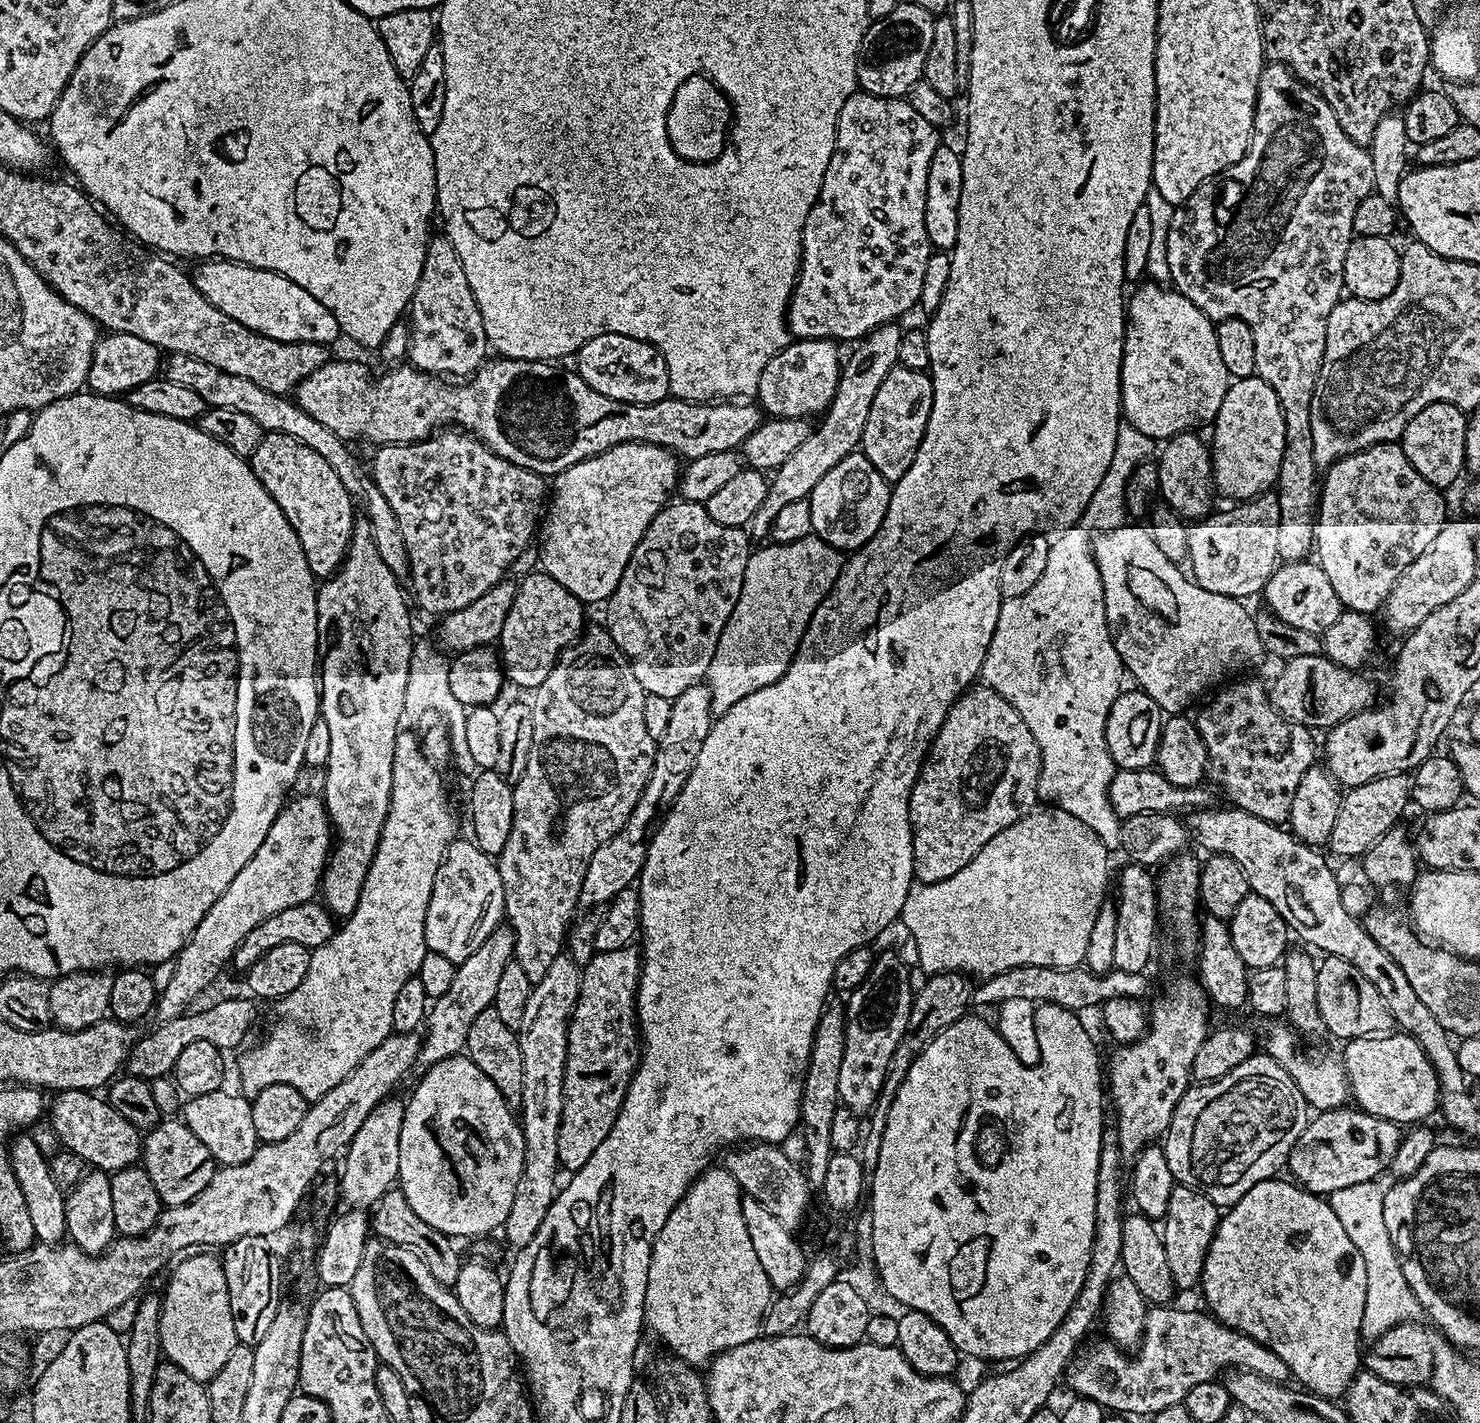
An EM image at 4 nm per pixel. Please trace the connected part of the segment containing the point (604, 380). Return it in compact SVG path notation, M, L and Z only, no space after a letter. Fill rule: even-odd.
M603 332L590 342L586 342L574 353L574 370L584 379L586 386L598 390L598 394L606 394L606 398L614 398L618 402L627 404L653 404L659 400L669 399L668 367L662 354L652 344L642 342L638 338L630 338L626 334Z

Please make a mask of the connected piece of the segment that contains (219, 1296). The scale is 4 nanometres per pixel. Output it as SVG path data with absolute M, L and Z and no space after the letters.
M192 1254L184 1259L188 1258L171 1269L168 1289L162 1292L160 1346L163 1355L171 1363L182 1366L190 1378L209 1382L225 1365L238 1341L230 1314L223 1263L215 1255Z

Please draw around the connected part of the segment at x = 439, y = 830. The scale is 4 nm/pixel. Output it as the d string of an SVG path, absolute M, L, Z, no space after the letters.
M407 730L396 733L394 766L392 767L392 801L388 807L388 817L376 847L376 857L372 859L372 865L364 879L364 888L360 892L358 906L353 910L351 916L343 921L344 928L337 927L326 943L312 949L310 970L306 970L306 978L302 978L298 990L290 990L290 994L286 994L281 1000L275 1001L276 1021L269 1026L264 1041L261 1044L254 1045L240 1060L240 1084L244 1087L240 1088L244 1096L251 1098L258 1095L266 1086L285 1084L286 1086L294 1086L294 1090L298 1090L298 1094L302 1094L310 1102L321 1100L330 1090L334 1090L334 1086L338 1086L338 1082L345 1080L360 1065L362 1058L366 1058L366 1054L370 1054L370 1050L374 1050L374 1046L378 1046L387 1036L392 1035L394 1001L398 990L402 990L402 985L411 976L419 973L422 958L429 952L428 944L424 941L424 931L426 930L426 906L430 906L430 894L434 890L434 878L438 874L438 866L444 860L449 844L458 836L456 816L452 813L451 806L448 805L448 792L444 789L444 780L440 777L439 770L432 764L435 763L424 753L421 737L417 733L416 736Z

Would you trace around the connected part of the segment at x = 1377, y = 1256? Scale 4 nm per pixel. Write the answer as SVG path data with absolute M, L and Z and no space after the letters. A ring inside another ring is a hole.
M1369 1182L1367 1184L1355 1184L1346 1186L1342 1190L1331 1193L1330 1203L1334 1214L1338 1214L1338 1222L1342 1222L1346 1234L1350 1234L1350 1242L1358 1246L1358 1254L1362 1254L1362 1262L1366 1262L1366 1306L1362 1310L1362 1326L1360 1327L1361 1337L1365 1341L1372 1342L1384 1332L1390 1330L1393 1325L1404 1321L1415 1321L1421 1315L1420 1303L1416 1301L1416 1296L1410 1290L1410 1286L1404 1283L1402 1266L1396 1257L1394 1246L1390 1242L1390 1234L1386 1234L1386 1218L1382 1218L1382 1206L1384 1205L1383 1187L1379 1188L1379 1183Z

